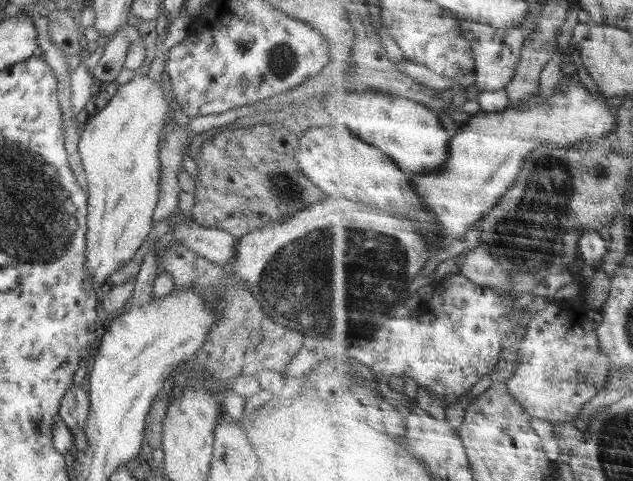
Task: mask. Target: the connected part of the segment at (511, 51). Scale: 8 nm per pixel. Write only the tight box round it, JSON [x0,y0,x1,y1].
[464,21,527,92]

